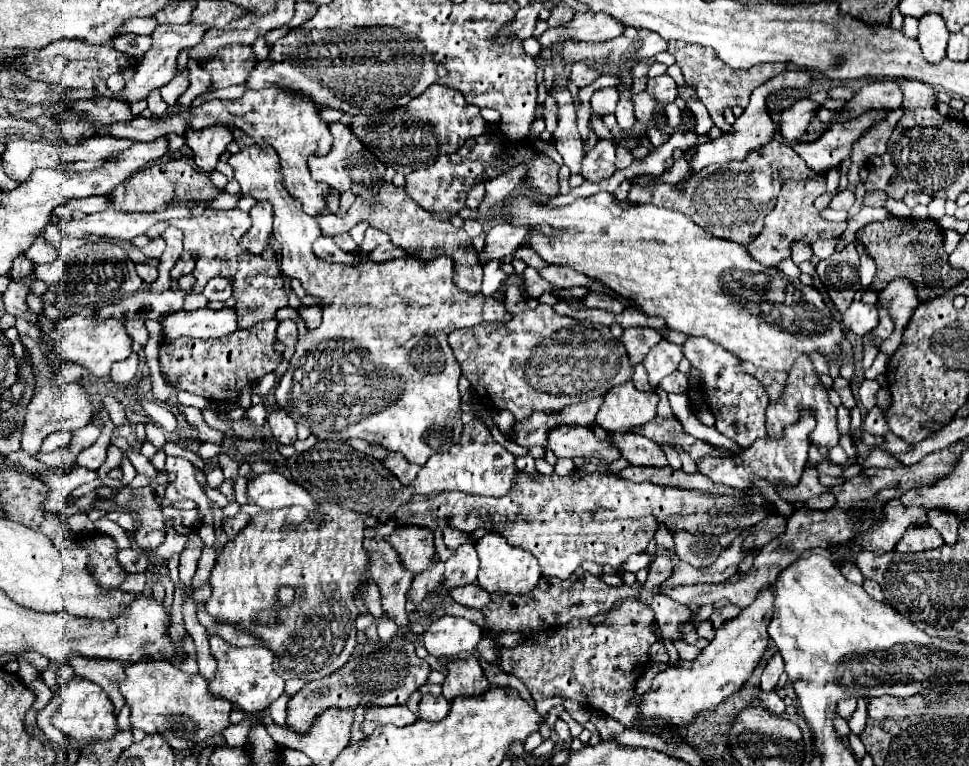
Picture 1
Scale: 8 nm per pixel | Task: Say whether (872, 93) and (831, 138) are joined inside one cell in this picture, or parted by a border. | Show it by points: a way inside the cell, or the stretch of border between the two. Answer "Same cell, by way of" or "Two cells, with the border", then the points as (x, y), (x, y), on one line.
Two cells, with the border (831, 123), (836, 124), (852, 122), (859, 118), (859, 116), (867, 114), (867, 112), (886, 111)

